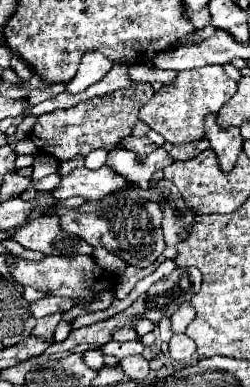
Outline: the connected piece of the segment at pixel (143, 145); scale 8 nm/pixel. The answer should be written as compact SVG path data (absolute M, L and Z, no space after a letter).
M130 135L127 139L123 140L121 147L133 151L137 153L137 155L149 155L149 153L153 153L153 151L157 149L157 145L155 145L147 135L139 138Z

